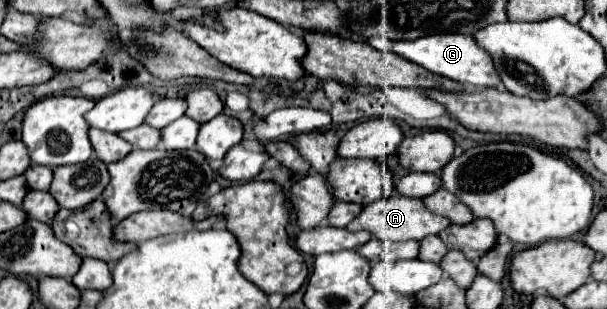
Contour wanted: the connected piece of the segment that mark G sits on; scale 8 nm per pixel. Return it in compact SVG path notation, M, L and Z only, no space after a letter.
M434 33L426 37L418 37L414 41L396 41L394 43L394 53L422 65L424 69L448 77L452 81L458 81L462 85L474 85L474 87L498 87L502 81L496 73L496 67L492 65L492 57L476 45L476 39L472 35L460 33Z

